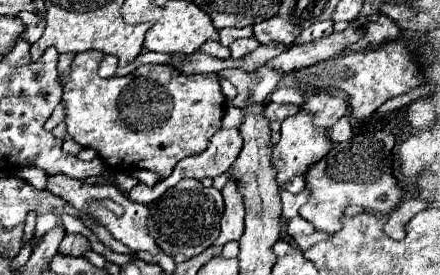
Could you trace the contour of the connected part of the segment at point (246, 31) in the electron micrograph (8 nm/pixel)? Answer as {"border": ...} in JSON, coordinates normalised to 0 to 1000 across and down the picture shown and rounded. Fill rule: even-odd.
{"border":[[[552,98],[552,105],[502,105],[498,113],[502,127],[502,164],[520,171],[530,149],[539,142],[557,142],[557,135],[575,135],[575,98]]]}

